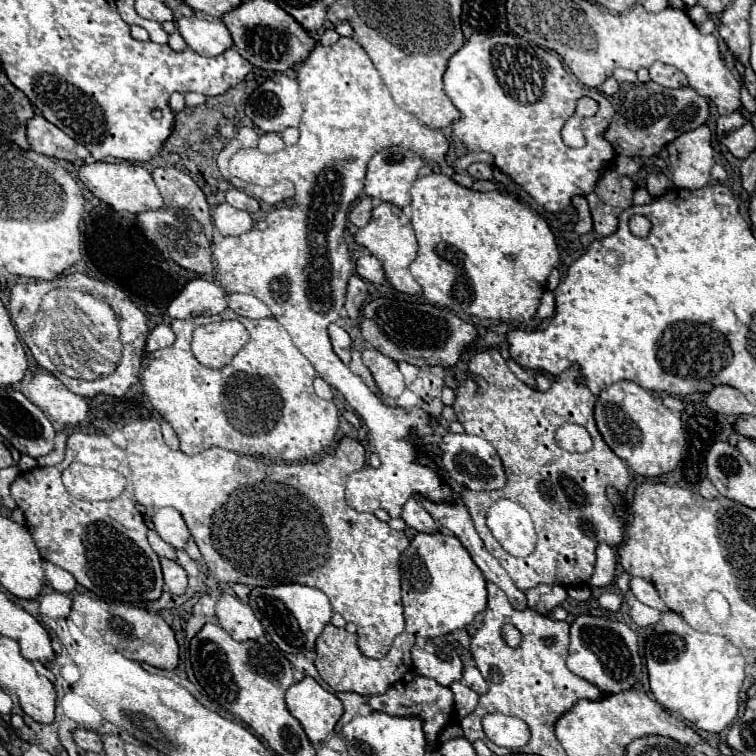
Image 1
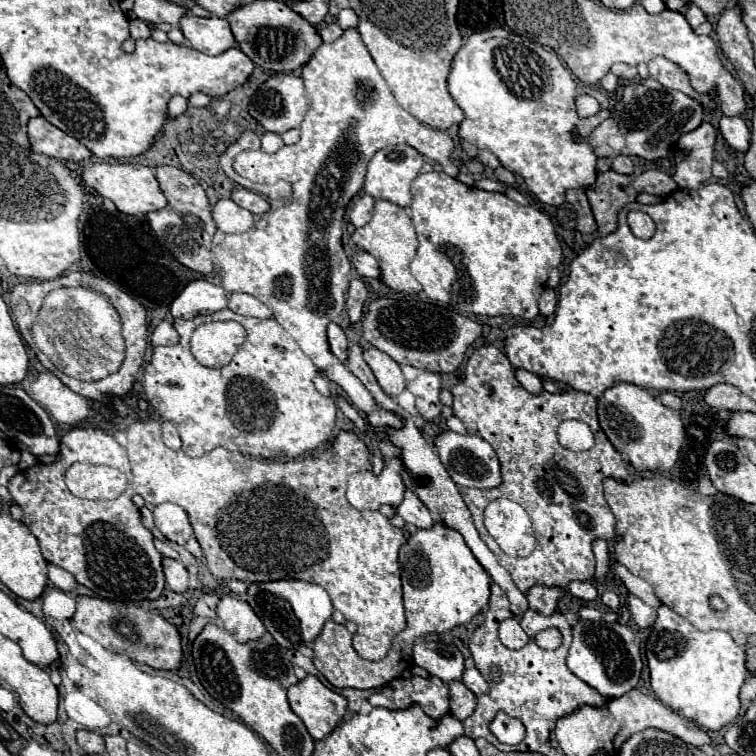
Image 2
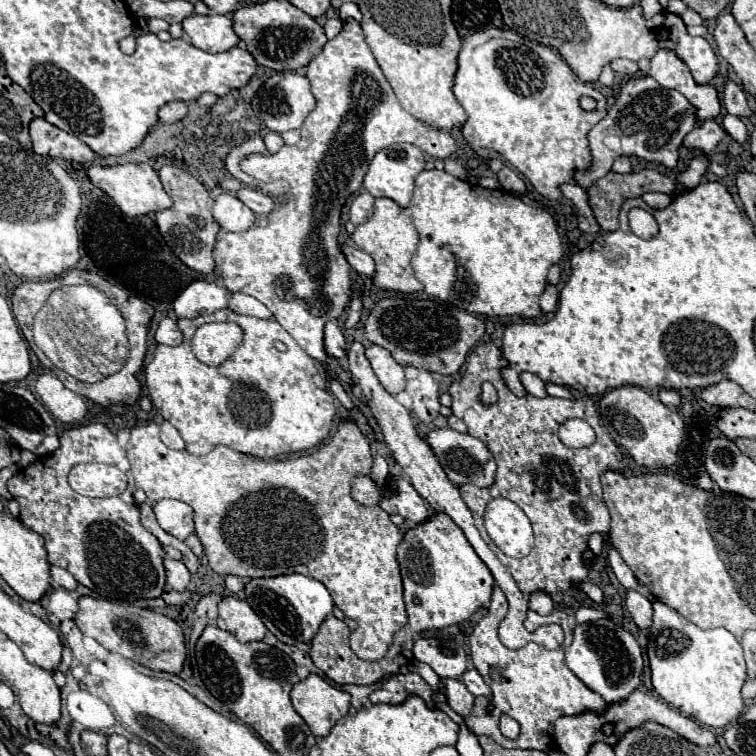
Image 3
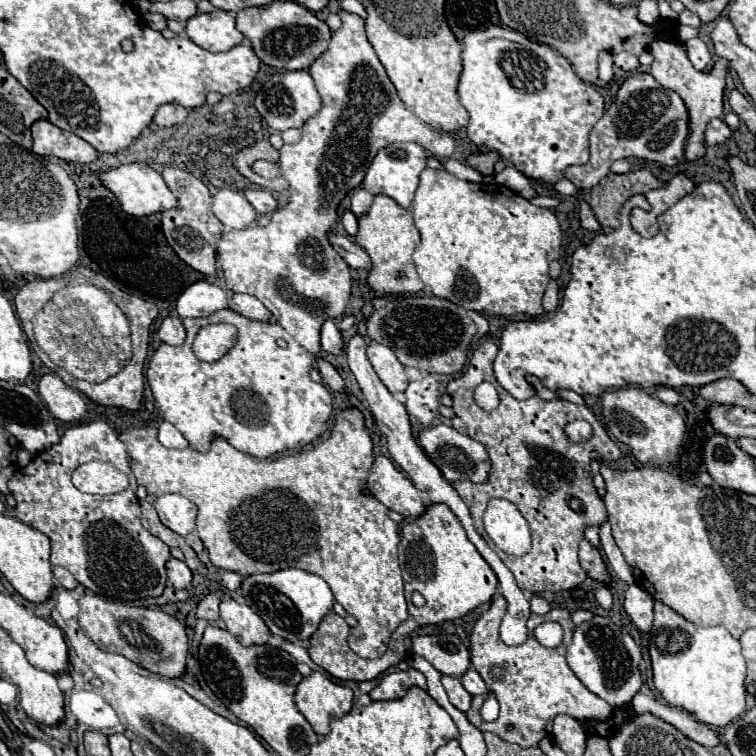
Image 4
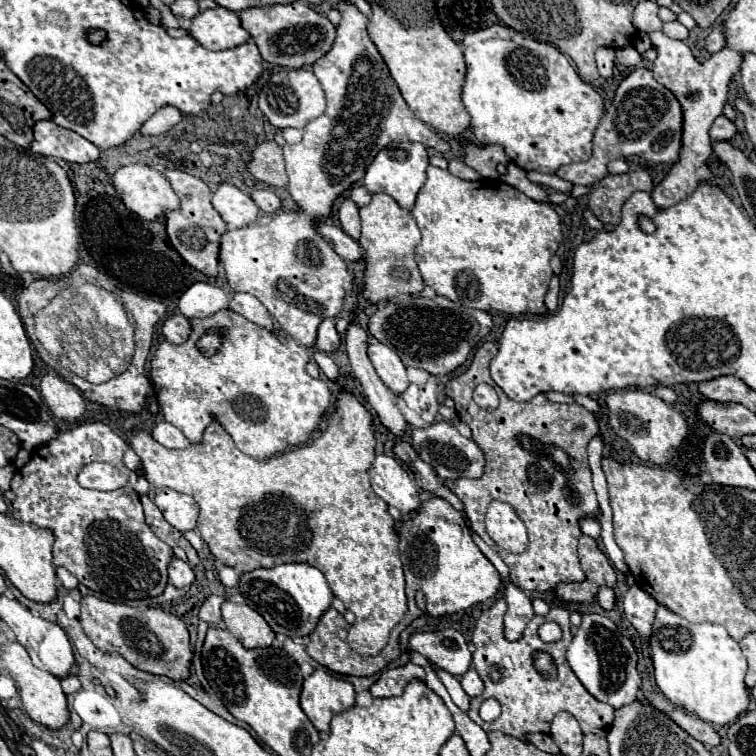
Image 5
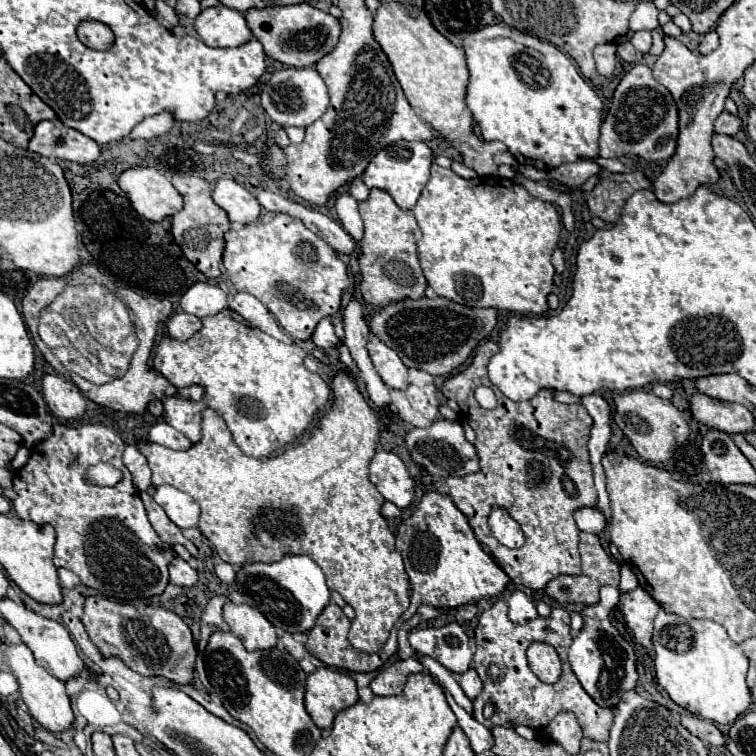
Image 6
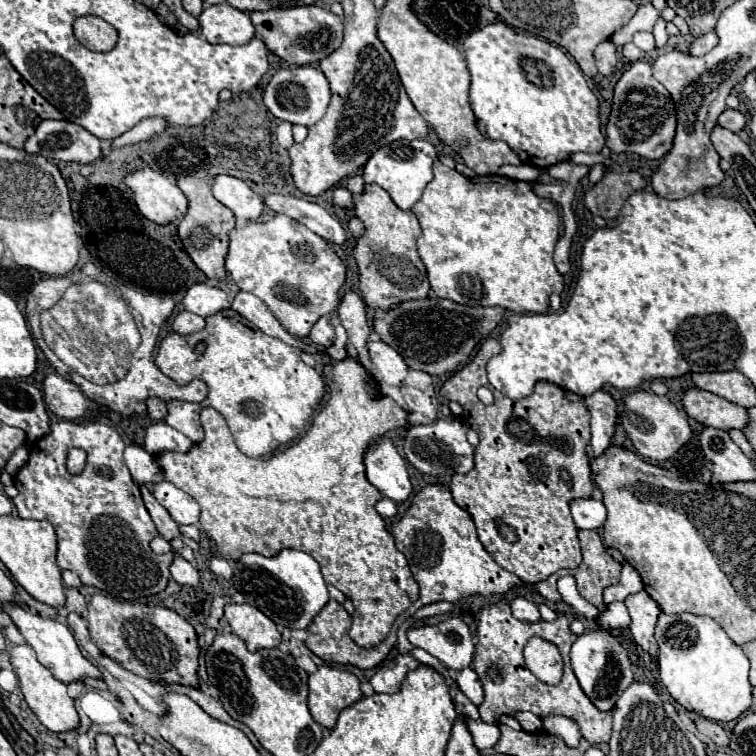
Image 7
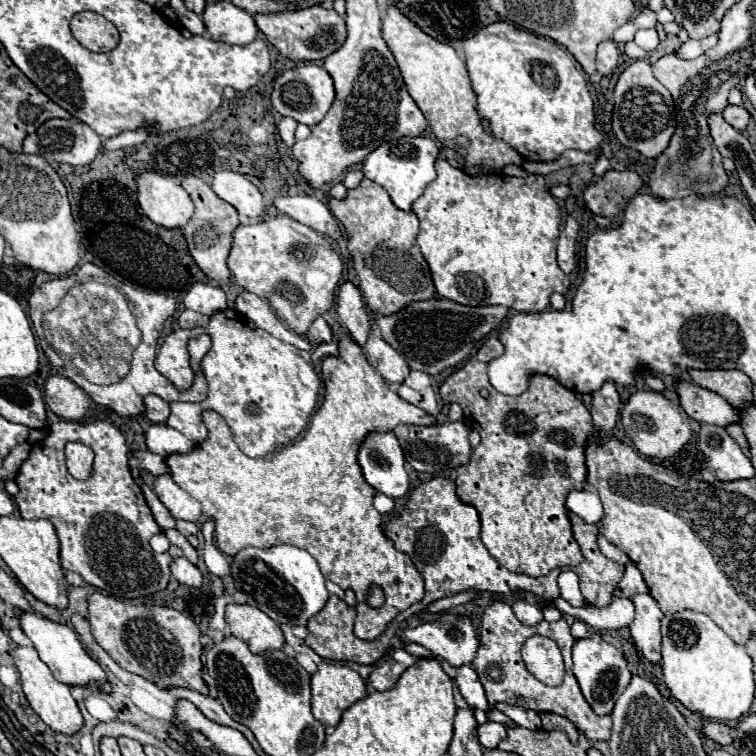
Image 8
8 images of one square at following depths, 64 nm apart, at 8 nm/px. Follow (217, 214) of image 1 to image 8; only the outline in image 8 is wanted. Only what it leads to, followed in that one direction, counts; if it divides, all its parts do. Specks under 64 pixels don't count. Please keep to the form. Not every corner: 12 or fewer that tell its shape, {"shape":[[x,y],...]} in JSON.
{"shape":[[232,170],[214,174],[212,190],[240,216],[264,212],[262,192]]}

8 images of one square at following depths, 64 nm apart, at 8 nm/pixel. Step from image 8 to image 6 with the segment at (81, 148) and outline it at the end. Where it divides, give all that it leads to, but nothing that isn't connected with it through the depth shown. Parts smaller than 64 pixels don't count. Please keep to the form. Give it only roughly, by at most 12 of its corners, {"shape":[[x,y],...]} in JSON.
{"shape":[[36,124],[28,150],[92,164],[96,140],[60,124]]}

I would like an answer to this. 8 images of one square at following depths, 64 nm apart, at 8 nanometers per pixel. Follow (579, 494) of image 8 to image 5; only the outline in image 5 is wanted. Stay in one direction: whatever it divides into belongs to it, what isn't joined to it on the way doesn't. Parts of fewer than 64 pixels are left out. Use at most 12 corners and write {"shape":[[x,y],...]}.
{"shape":[[584,516],[582,534],[600,538],[600,520]]}

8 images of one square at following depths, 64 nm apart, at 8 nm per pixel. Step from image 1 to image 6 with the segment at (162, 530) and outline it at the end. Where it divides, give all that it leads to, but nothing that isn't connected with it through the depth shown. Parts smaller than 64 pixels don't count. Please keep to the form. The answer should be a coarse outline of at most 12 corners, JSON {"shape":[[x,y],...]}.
{"shape":[[158,486],[154,500],[178,528],[198,524],[200,506],[192,496]]}

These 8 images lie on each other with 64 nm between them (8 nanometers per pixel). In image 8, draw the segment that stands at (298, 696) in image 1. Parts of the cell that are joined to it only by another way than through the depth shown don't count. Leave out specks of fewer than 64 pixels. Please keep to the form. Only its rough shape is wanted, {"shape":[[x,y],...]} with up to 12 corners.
{"shape":[[322,660],[312,674],[312,714],[336,726],[366,694],[362,676]]}

